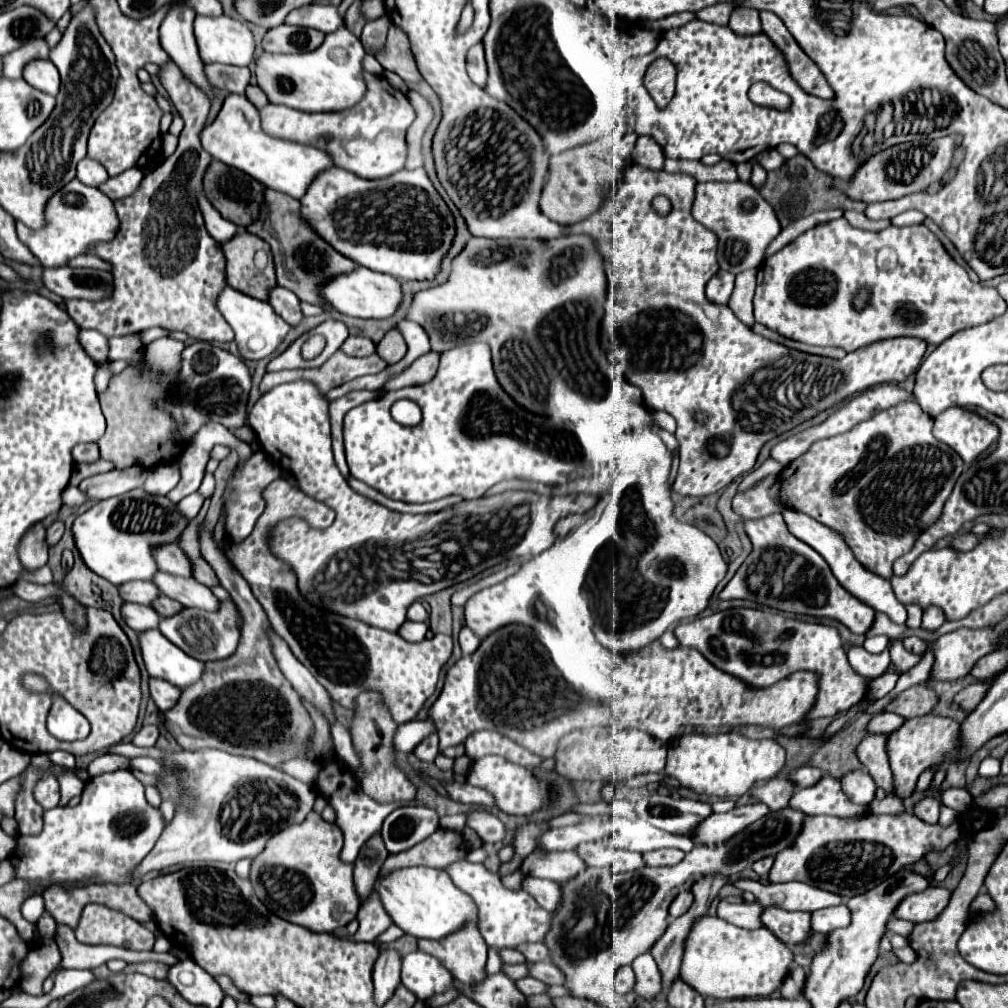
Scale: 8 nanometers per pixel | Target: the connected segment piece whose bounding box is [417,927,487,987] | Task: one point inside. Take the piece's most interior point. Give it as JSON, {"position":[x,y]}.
{"position":[466,953]}

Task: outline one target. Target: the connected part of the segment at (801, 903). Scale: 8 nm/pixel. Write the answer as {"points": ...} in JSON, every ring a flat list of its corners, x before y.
{"points":[[741,879,735,883,743,891,751,891,757,901,765,907,779,907,785,911,807,911,813,913,817,909,841,905,843,897,831,891,817,889,807,883,759,883,759,881,749,881]]}

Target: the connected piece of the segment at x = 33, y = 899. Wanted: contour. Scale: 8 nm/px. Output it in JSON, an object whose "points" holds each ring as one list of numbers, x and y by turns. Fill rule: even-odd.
{"points":[[37,894,29,897,23,905,21,905,21,913,27,921,31,923,37,923,37,919,43,915,45,907,43,907,43,897,41,894]]}

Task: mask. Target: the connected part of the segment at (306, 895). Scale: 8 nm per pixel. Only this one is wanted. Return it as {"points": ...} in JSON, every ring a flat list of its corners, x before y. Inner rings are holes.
{"points":[[311,811,299,825,275,833,267,849,253,859,251,883,261,901,279,917,311,931,337,931,357,917,361,899,355,891,353,863,341,861,343,831]]}

